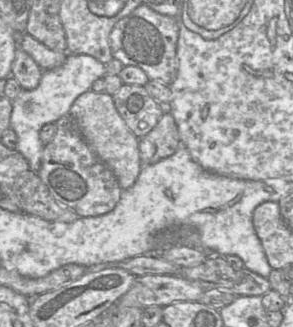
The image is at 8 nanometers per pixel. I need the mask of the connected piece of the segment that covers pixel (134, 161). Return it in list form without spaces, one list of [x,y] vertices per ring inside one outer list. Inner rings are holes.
[[[89,90],[76,98],[70,108],[70,115],[90,148],[111,168],[122,190],[130,188],[143,167],[139,153],[139,138],[133,134],[118,113],[113,97],[105,92]]]

